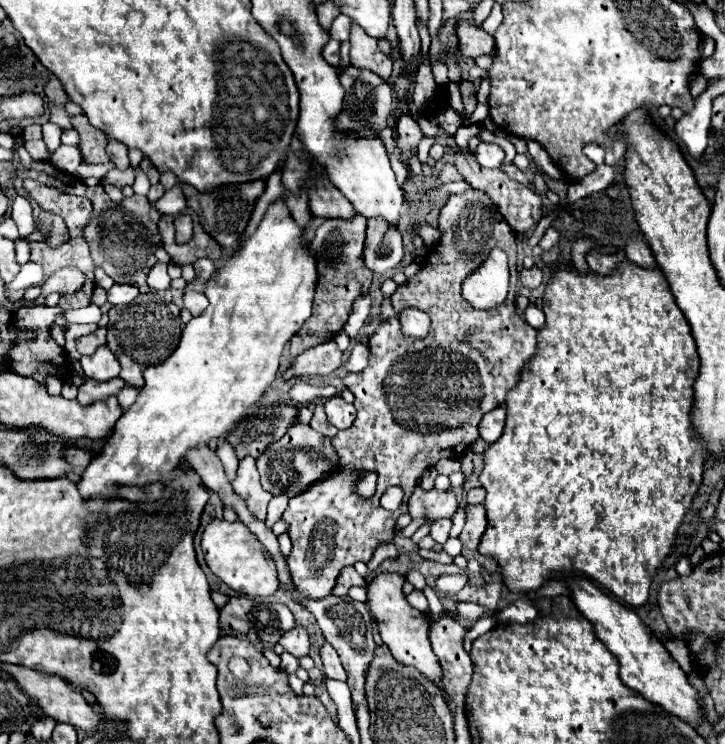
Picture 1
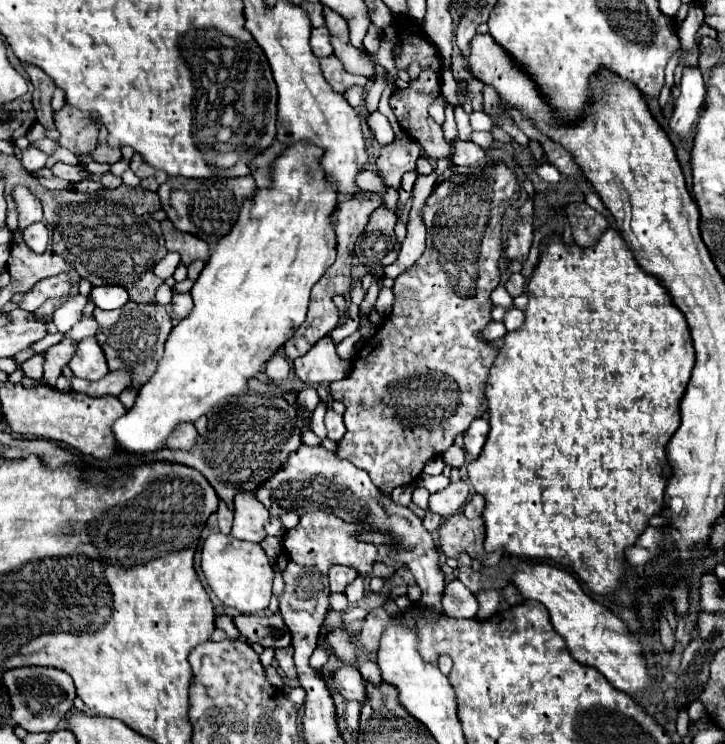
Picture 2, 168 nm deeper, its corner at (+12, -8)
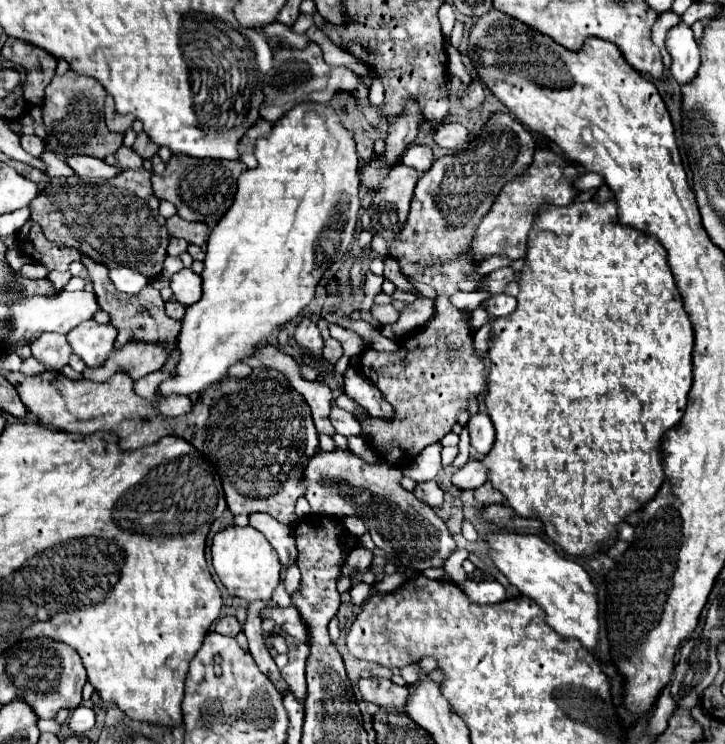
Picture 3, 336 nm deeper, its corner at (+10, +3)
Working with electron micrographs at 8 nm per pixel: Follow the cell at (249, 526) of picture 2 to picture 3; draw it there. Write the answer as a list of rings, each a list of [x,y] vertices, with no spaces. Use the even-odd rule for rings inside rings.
[[[250,513],[248,519],[250,519],[250,527],[264,533],[264,537],[276,549],[276,553],[284,565],[288,565],[290,561],[296,559],[298,553],[296,553],[296,545],[294,545],[294,533],[288,525],[278,523],[274,517],[270,517],[266,513]]]

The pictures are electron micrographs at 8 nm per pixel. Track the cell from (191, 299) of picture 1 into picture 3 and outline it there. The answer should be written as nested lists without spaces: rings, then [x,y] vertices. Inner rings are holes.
[[[182,269],[170,279],[170,289],[174,291],[174,299],[188,307],[200,299],[202,279],[192,269]]]

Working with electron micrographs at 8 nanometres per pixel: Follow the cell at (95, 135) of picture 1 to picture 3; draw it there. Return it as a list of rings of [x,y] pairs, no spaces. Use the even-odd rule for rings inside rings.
[[[68,71],[62,77],[54,77],[52,83],[46,87],[44,97],[44,125],[50,133],[50,149],[64,151],[66,155],[80,153],[98,159],[106,159],[108,155],[116,153],[122,145],[124,135],[110,133],[104,125],[104,87],[90,77],[80,77],[74,71]]]

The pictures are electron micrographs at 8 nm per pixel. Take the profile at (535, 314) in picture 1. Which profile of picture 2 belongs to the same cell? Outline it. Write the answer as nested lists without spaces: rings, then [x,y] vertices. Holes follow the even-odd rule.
[[[510,308],[510,310],[506,310],[502,322],[504,322],[506,330],[516,330],[516,328],[520,328],[522,322],[524,322],[524,312],[518,310],[518,308]]]

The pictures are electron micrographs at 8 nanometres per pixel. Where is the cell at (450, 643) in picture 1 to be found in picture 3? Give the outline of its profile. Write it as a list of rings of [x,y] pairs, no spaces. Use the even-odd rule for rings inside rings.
[[[318,449],[318,453],[310,457],[302,477],[302,481],[306,481],[304,497],[308,499],[312,513],[330,517],[356,515],[368,527],[374,545],[388,551],[406,567],[418,571],[442,567],[446,557],[456,549],[456,543],[448,533],[446,523],[426,503],[416,499],[414,493],[406,491],[400,485],[400,479],[402,471],[398,467],[386,463],[372,465],[342,449]]]

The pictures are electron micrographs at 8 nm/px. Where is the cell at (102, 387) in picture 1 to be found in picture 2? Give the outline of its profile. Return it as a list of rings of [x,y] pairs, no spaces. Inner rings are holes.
[[[126,368],[120,370],[112,370],[108,372],[104,378],[96,380],[96,382],[88,382],[88,380],[80,380],[80,378],[72,378],[72,390],[74,392],[84,392],[88,396],[118,396],[122,390],[126,390],[132,382],[132,374]]]

